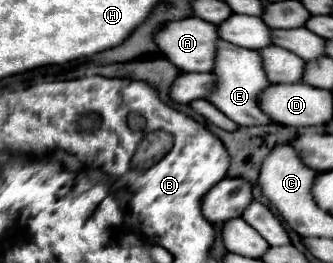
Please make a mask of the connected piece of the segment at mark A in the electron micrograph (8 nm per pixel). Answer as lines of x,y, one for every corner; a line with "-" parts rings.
196,16
178,20
178,22
170,22
156,34
156,44
160,46
160,50
166,54
166,58
172,64
182,68
184,72
190,72
190,70
214,70
220,40
222,38
218,34
218,26
214,26
214,24
210,24
210,22
202,20
202,18
196,18

